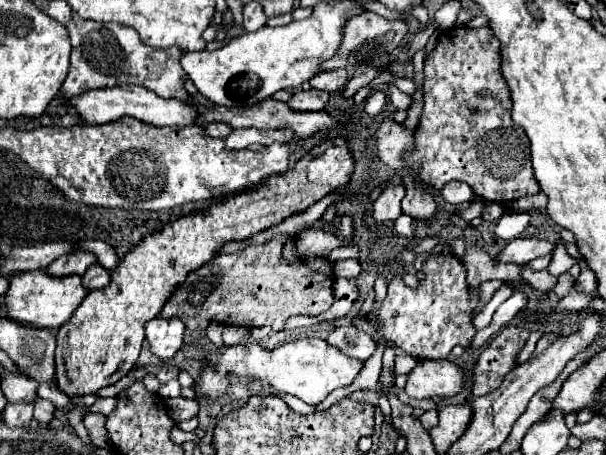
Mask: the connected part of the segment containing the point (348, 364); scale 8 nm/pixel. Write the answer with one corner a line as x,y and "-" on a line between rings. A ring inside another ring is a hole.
317,337
295,339
275,349
265,349
259,343
249,343
245,347
211,349
207,351
205,361
207,365
199,371
199,379
193,383
193,389
209,403
215,403
229,393
231,389
229,375
235,375
237,379
259,379
261,383
267,383
281,393
295,395
309,405
317,405
333,389
351,385
363,367
363,361
345,357
339,349
333,349
325,339

